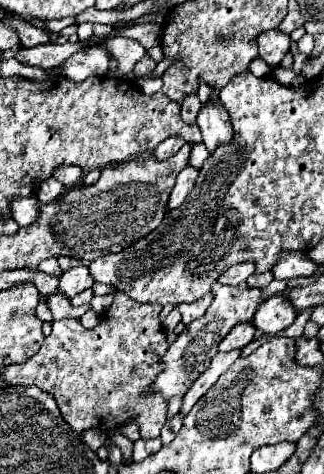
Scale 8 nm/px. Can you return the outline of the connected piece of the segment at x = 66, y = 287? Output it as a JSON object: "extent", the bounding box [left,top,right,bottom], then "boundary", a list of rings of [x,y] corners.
{"extent":[59,264,93,298],"boundary":[[[85,264],[81,266],[75,266],[67,272],[63,272],[61,280],[59,280],[59,290],[67,296],[67,298],[73,298],[77,296],[79,292],[87,290],[93,286],[93,280],[91,280],[91,274],[89,274],[89,268]]]}

